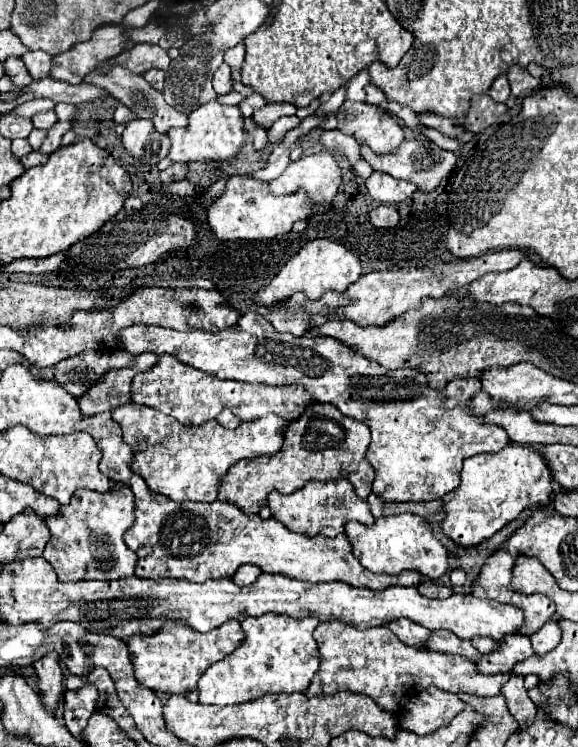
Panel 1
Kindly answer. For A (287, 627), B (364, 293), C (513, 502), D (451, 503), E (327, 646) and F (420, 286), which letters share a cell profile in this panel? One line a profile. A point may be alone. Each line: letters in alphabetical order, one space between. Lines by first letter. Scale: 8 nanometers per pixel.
A
B F
C D
E

